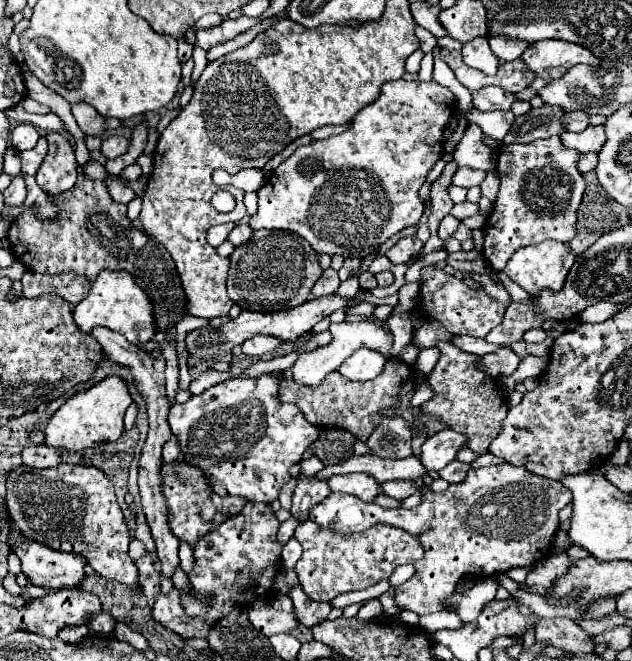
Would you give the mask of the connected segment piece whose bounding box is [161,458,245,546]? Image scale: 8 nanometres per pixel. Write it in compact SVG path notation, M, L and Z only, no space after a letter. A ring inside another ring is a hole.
M181 458L173 464L163 464L161 478L163 478L163 492L165 492L165 498L167 498L167 506L169 506L171 530L181 542L187 542L189 546L195 546L195 542L201 536L205 536L209 530L219 526L223 520L235 516L245 504L245 500L237 498L237 496L213 494L205 474L199 468L183 462Z

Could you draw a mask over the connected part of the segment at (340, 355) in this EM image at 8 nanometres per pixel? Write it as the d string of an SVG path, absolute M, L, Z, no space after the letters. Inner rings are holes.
M365 320L365 322L341 322L341 324L331 324L329 332L331 332L331 342L327 346L321 346L321 348L315 348L311 352L299 354L297 362L291 368L295 382L307 384L307 386L317 386L329 372L335 372L339 368L339 364L359 348L371 348L379 354L385 354L385 358L391 356L393 336L381 324L375 324L375 322L369 322L369 320Z

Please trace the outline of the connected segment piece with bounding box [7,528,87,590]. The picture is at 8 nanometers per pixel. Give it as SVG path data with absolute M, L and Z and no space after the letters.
M11 530L9 538L7 538L7 546L13 554L19 556L21 564L23 564L23 574L31 580L31 584L41 586L41 588L49 588L49 590L57 590L57 588L75 588L79 586L79 582L85 576L85 560L79 554L67 554L67 552L55 552L31 538L23 538L23 534L19 534L19 530Z

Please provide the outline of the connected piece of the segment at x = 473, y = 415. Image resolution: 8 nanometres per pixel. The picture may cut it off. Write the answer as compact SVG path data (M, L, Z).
M439 340L435 346L441 350L441 358L427 378L427 382L435 390L435 396L429 402L425 402L421 408L423 412L433 414L439 420L447 422L453 430L467 434L467 446L475 452L485 454L489 450L491 440L499 434L501 422L509 412L499 392L497 380L493 382L487 374L475 368L475 362L479 360L479 356L467 354L457 346L453 346L451 342L443 342L443 340Z

